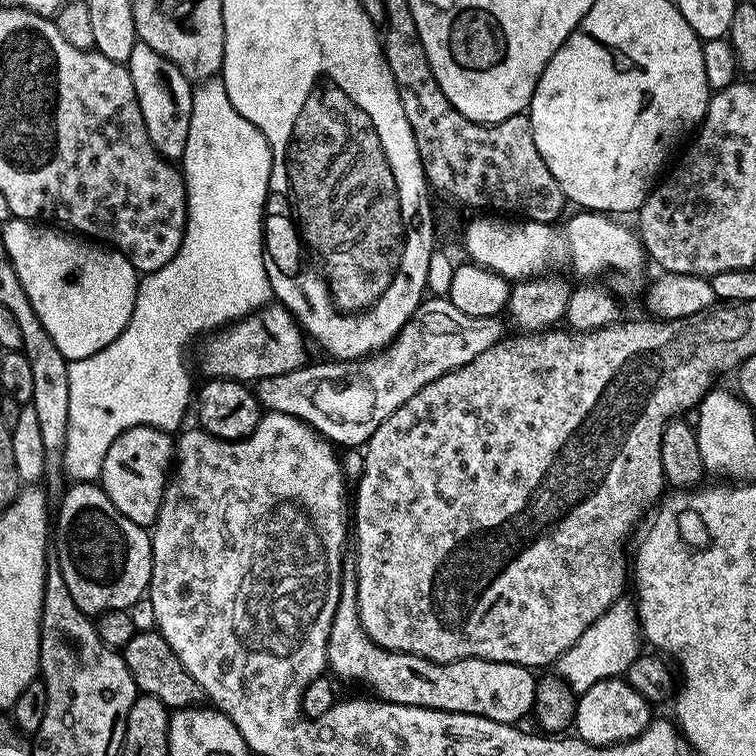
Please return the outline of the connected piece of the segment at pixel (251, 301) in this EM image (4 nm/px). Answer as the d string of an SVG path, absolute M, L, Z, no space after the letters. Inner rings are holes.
M209 78L203 81L192 94L190 134L186 138L186 150L184 151L182 161L184 191L188 201L188 222L184 225L184 237L180 243L180 251L174 254L174 258L170 258L170 262L166 262L166 266L162 266L158 270L139 277L136 285L134 314L130 314L130 322L126 322L122 334L118 338L114 338L114 342L110 342L110 346L106 346L102 350L98 350L81 360L73 360L68 365L68 377L70 378L70 422L66 430L66 446L64 447L64 463L62 468L65 473L69 472L73 476L71 478L73 481L95 481L102 470L102 462L106 458L106 450L110 450L114 438L118 438L118 434L122 434L134 426L146 426L149 424L152 428L157 428L163 432L175 433L181 427L179 424L183 422L184 415L188 412L188 403L191 400L193 403L194 400L194 384L192 388L192 376L188 373L187 360L188 347L191 346L192 339L194 339L194 344L197 337L203 338L229 324L235 324L237 320L242 320L254 312L259 312L261 308L265 307L273 299L270 278L264 265L266 259L264 216L266 220L266 205L269 194L268 183L270 182L271 173L272 151L266 142L266 138L258 130L258 126L246 122L246 118L242 118L242 114L238 114L238 110L234 110L230 98L226 94L226 86L223 82L216 78Z

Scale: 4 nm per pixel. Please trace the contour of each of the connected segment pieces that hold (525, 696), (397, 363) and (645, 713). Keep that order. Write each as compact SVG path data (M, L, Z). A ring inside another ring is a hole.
M352 570L345 571L340 582L338 606L328 635L327 667L330 672L332 670L333 677L353 680L369 688L373 697L390 704L461 712L513 726L519 725L520 719L533 711L536 702L537 677L532 677L535 675L529 669L517 664L473 659L436 664L421 656L379 648L368 637L358 618L356 573Z
M427 297L422 300L406 326L383 351L357 361L325 360L318 364L305 364L285 374L271 375L257 381L256 399L265 411L290 414L310 425L320 436L338 448L353 449L367 445L378 426L390 418L399 406L404 405L430 382L472 362L479 354L505 337L507 321L499 316L470 316L454 306L447 297Z
M617 678L594 682L590 690L579 693L576 701L576 715L574 717L574 732L587 744L605 748L611 744L621 744L627 740L634 740L648 728L654 719L653 705L648 703L634 686L630 686L627 679Z

